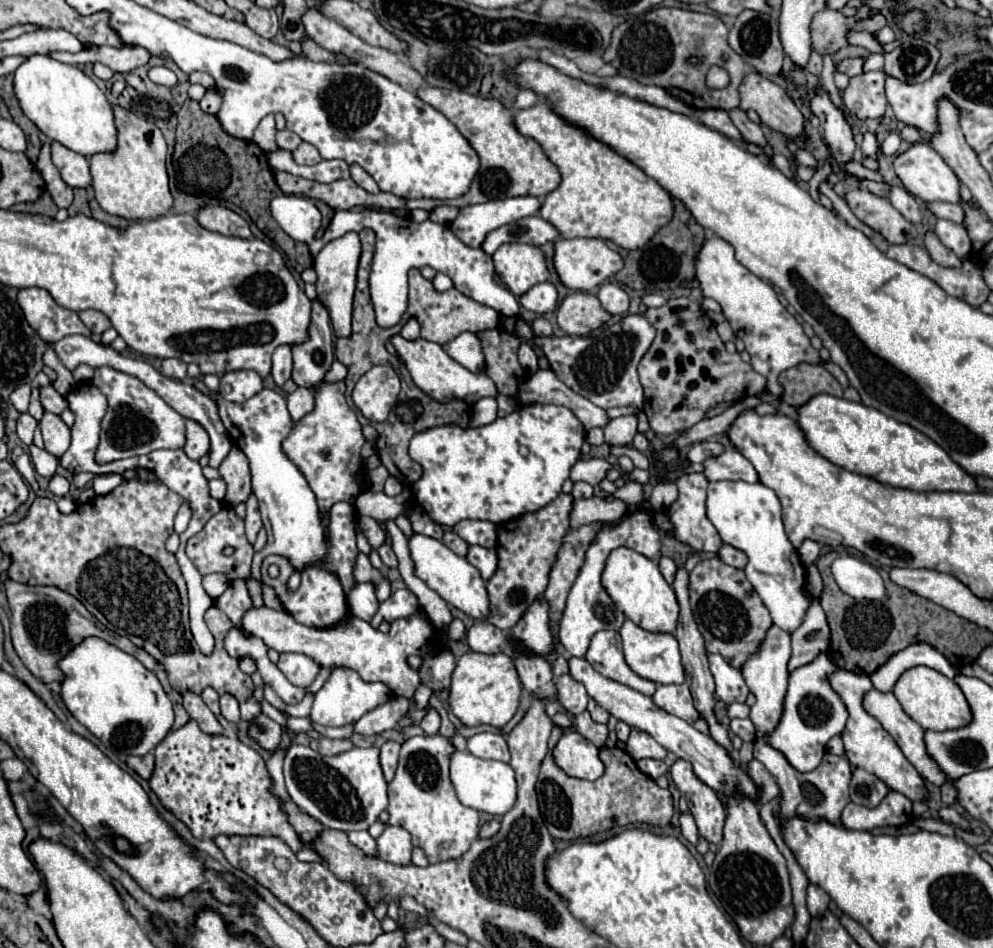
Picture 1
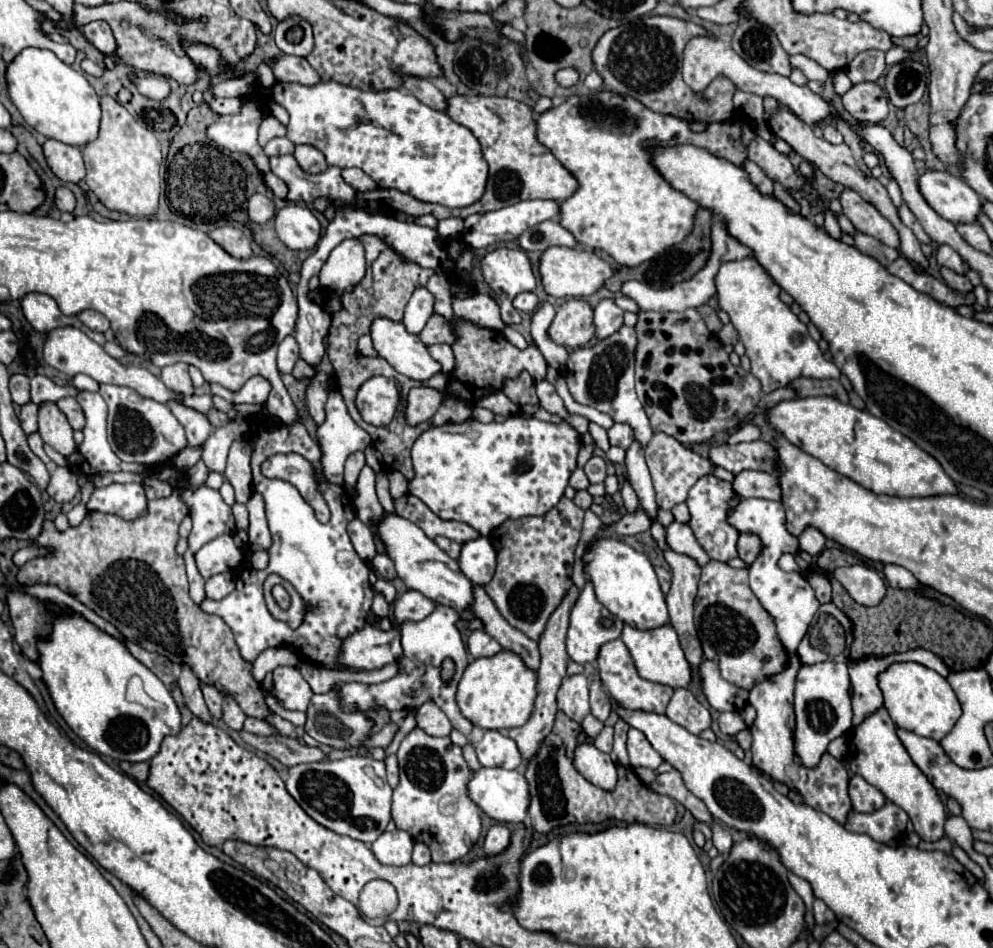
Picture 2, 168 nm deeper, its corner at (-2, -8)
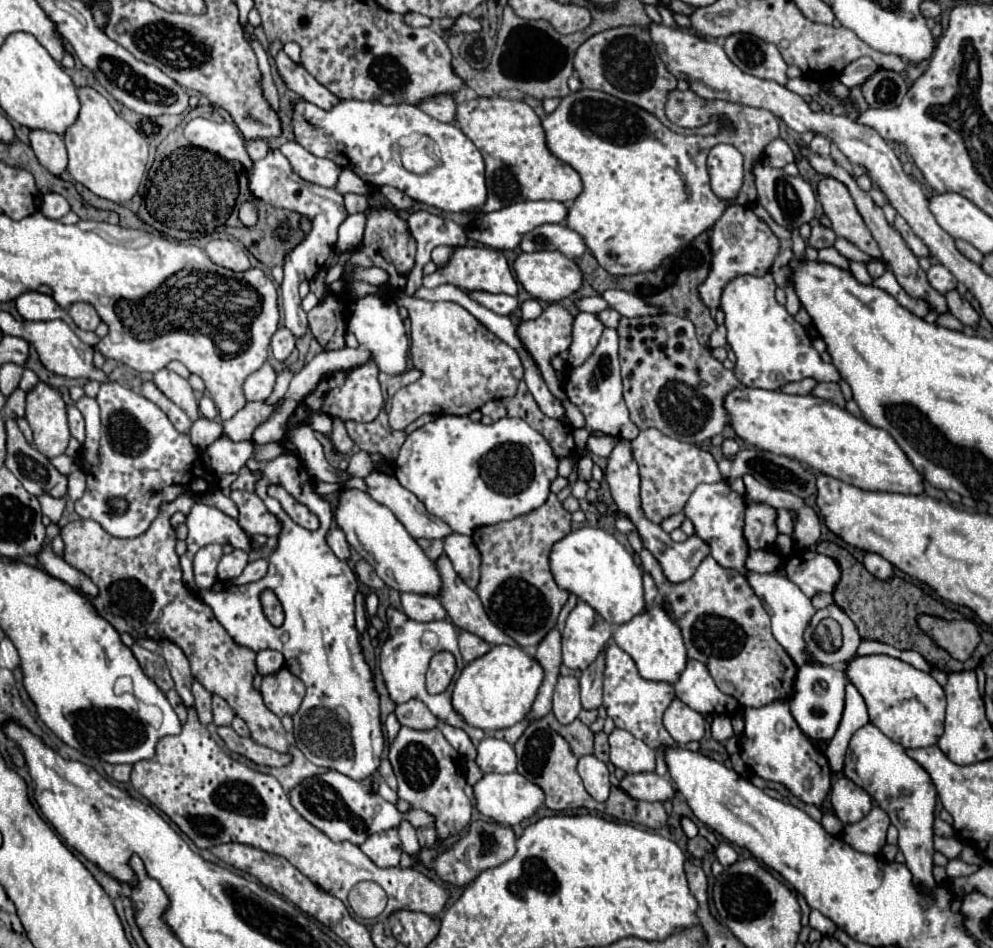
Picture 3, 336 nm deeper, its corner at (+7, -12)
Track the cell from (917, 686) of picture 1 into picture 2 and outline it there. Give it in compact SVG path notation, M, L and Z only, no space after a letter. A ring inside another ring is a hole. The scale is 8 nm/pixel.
M916 662L892 664L886 672L878 676L878 680L880 680L880 690L884 694L884 706L890 712L894 724L912 730L918 736L942 740L954 728L954 724L962 714L960 702L954 690L950 688L948 680L926 666L920 666Z

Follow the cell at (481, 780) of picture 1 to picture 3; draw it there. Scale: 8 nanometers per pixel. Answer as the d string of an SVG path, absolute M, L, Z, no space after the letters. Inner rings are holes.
M511 772L511 774L485 774L475 786L475 800L477 800L477 808L481 814L485 814L487 818L493 818L499 824L505 826L515 826L521 820L529 818L531 814L535 814L543 802L545 802L545 794L543 790L539 790L539 786L535 786L533 782L529 782L527 778L523 778L519 772Z

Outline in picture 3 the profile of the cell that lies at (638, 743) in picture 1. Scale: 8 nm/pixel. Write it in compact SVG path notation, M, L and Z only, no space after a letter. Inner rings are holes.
M615 728L609 734L609 746L609 760L627 774L655 770L655 752L645 742L637 740L631 732Z

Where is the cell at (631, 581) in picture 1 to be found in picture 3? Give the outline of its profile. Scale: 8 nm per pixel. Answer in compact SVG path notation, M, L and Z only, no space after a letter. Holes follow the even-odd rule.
M583 526L573 530L571 534L567 534L565 538L561 538L559 542L555 542L555 546L551 546L551 554L549 554L549 566L551 566L551 574L557 582L557 586L561 590L567 590L571 594L575 594L579 600L587 602L591 608L595 608L609 624L625 624L629 622L633 616L641 614L645 610L645 600L643 600L643 582L641 582L641 570L637 568L633 556L605 530L601 528L591 528L591 526Z

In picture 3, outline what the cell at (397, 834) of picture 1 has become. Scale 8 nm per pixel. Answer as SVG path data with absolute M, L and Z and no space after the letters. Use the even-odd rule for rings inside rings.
M395 828L369 836L359 848L381 868L397 866L401 852L403 852L401 840L399 840L399 834Z

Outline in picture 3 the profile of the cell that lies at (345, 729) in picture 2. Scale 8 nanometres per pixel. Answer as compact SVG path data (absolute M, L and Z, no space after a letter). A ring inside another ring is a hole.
M283 454L271 462L249 460L247 468L263 472L255 494L283 524L279 546L269 558L269 572L265 578L245 586L225 586L219 592L201 590L199 596L213 608L215 618L237 644L255 652L265 648L283 652L287 670L299 676L307 686L303 704L293 716L295 746L305 754L305 758L315 766L337 770L353 780L369 778L371 790L377 794L379 784L373 780L373 774L379 770L381 752L385 748L379 718L379 694L375 690L373 672L365 662L359 644L359 632L355 630L357 576L325 542L325 534L333 522L331 506L315 492L311 476L295 454ZM275 484L281 484L297 502L303 502L319 518L317 530L305 530L287 516L281 504L267 494L267 486ZM263 590L273 590L283 606L285 622L281 628L275 628L263 614L259 600Z

